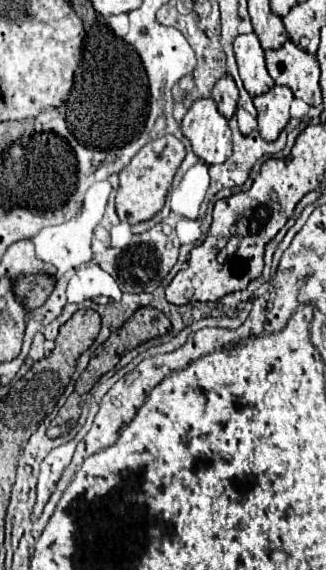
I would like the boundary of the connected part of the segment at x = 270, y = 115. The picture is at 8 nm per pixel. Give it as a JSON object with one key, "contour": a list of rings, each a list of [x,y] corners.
{"contour":[[[273,86],[269,92],[255,96],[253,104],[257,108],[257,130],[259,134],[273,142],[281,134],[281,130],[289,122],[289,104],[293,100],[293,92],[287,86]]]}

